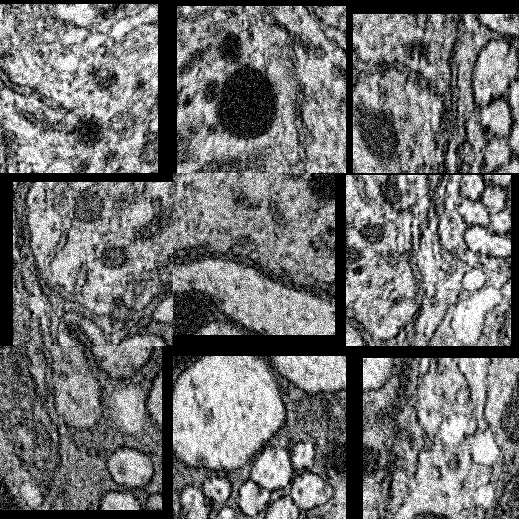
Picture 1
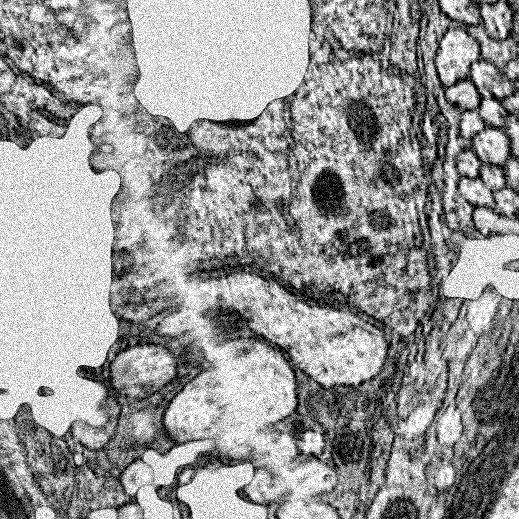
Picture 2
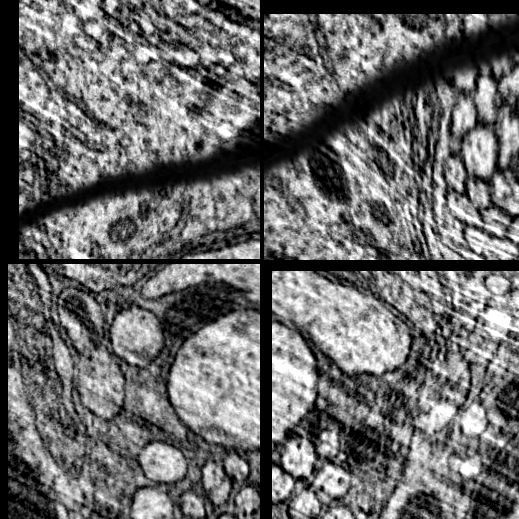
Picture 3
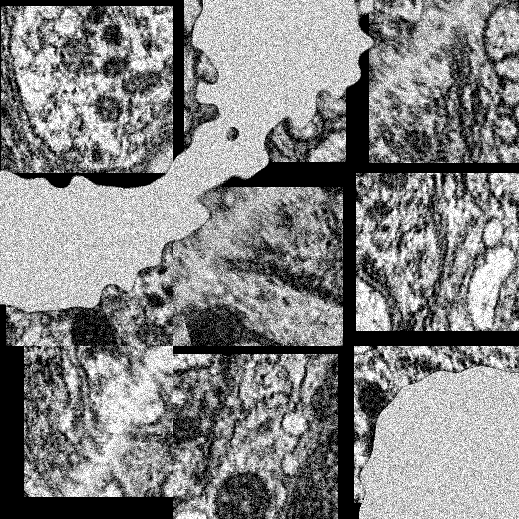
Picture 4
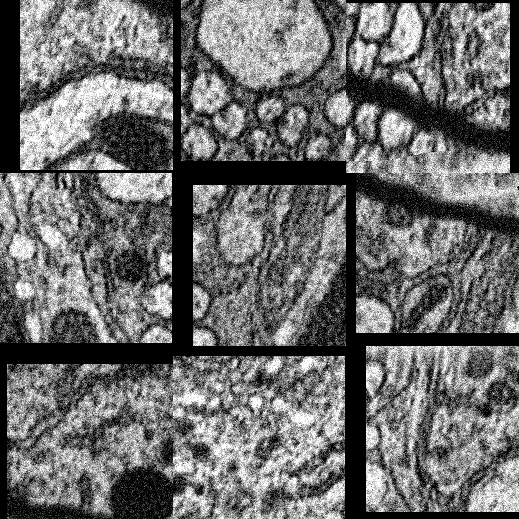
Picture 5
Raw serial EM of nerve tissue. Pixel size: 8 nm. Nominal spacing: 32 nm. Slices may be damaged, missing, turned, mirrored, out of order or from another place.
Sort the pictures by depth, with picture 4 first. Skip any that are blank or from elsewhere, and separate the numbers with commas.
4, 1, 5, 2, 3

